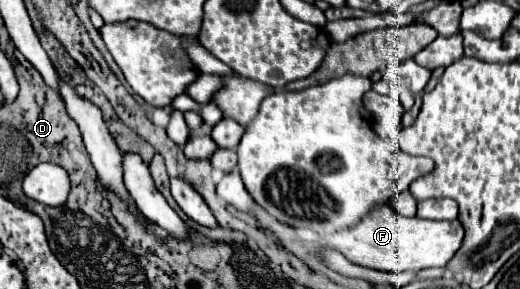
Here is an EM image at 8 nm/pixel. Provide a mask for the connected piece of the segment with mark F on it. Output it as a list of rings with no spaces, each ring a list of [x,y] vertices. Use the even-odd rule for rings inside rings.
[[[376,207],[358,227],[340,231],[330,237],[334,249],[338,249],[348,261],[370,267],[376,271],[420,271],[430,267],[446,267],[458,253],[464,241],[464,227],[454,221],[430,221],[420,217],[402,217],[392,207]]]

